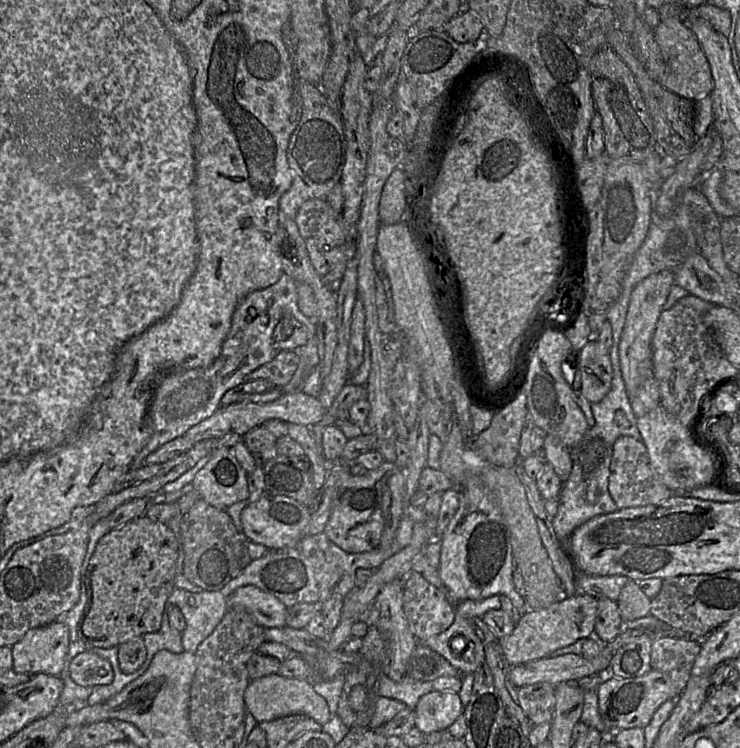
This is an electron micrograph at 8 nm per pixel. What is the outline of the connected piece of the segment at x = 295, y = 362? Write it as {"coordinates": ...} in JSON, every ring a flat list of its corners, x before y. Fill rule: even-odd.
{"coordinates":[[280,351,270,362,262,365,245,377,245,382,266,379,273,383,274,388,284,387,293,377,299,365,299,355,296,351]]}

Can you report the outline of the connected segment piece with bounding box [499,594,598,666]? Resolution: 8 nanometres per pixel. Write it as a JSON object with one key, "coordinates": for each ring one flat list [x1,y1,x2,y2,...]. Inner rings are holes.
{"coordinates":[[587,594,565,596,551,605,522,612,513,632,499,639,508,666,547,657,553,651,594,635,598,600]]}

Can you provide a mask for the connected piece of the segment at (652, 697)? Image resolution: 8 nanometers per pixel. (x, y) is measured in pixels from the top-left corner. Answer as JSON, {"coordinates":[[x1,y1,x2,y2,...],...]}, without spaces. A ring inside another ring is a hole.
{"coordinates":[[653,669,642,676,633,678,611,677,600,683,595,691,598,697,599,713,608,732,625,728,644,728,663,703,675,698,672,697,672,684,668,676]]}

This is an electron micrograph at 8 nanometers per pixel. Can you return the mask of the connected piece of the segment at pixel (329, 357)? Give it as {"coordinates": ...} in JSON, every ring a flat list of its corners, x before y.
{"coordinates":[[293,219,293,225,282,225,282,228,280,226,279,249,283,272,294,278,298,283,297,304,300,311,317,323,320,362,316,369,319,369,320,376,324,380,330,373,335,348,337,346,337,301,335,293,327,289,321,277,313,267,306,249,305,241,299,232,295,219]]}

